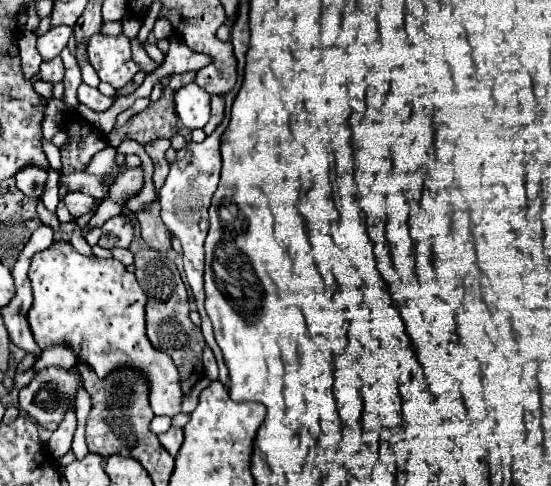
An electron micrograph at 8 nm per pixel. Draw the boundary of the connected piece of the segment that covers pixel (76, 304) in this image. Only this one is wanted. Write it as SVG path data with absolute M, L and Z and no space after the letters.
M53 241L49 249L37 251L33 255L31 267L29 267L29 279L33 289L33 305L27 317L29 317L31 333L41 349L49 349L55 345L69 347L79 363L85 363L91 369L95 369L97 377L105 377L117 369L131 367L147 379L149 403L155 415L175 417L179 413L179 405L183 397L183 391L179 385L179 373L173 361L165 357L165 353L157 353L157 349L149 345L149 339L145 337L147 297L139 287L135 275L127 271L127 267L121 261L87 257L87 255L81 255L69 241Z

